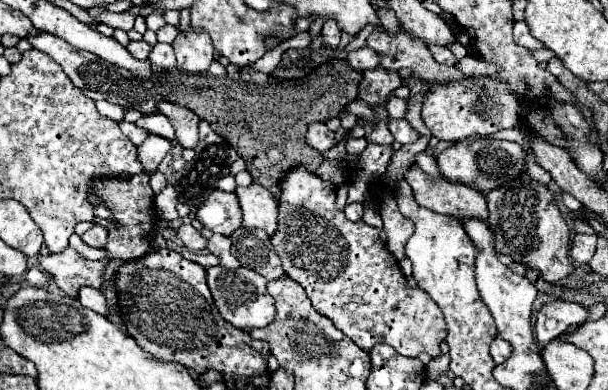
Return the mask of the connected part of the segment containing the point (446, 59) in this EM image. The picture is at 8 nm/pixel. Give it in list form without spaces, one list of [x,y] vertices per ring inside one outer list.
[[[431,45],[429,47],[433,59],[441,65],[455,65],[455,59],[453,59],[453,53],[447,49],[447,47],[437,47],[437,45]]]

